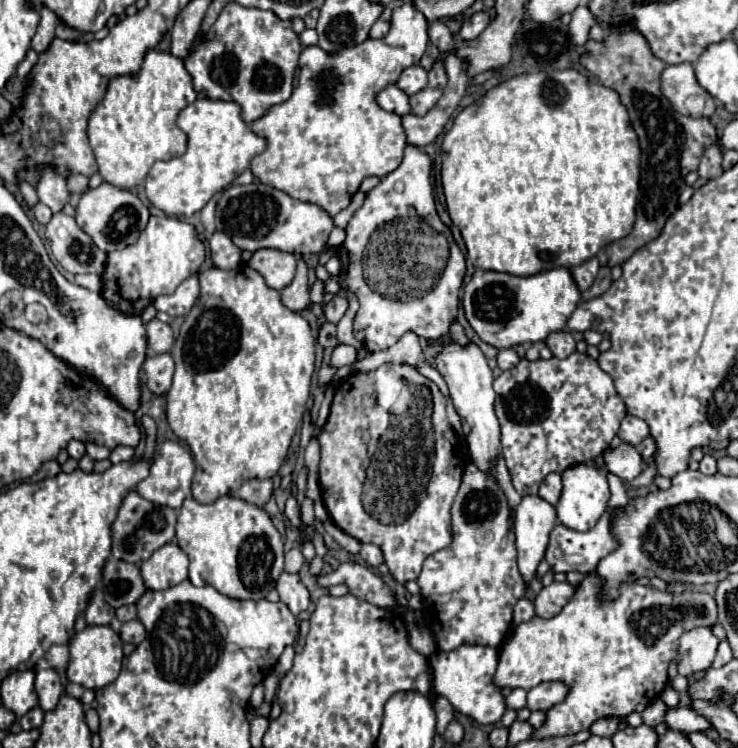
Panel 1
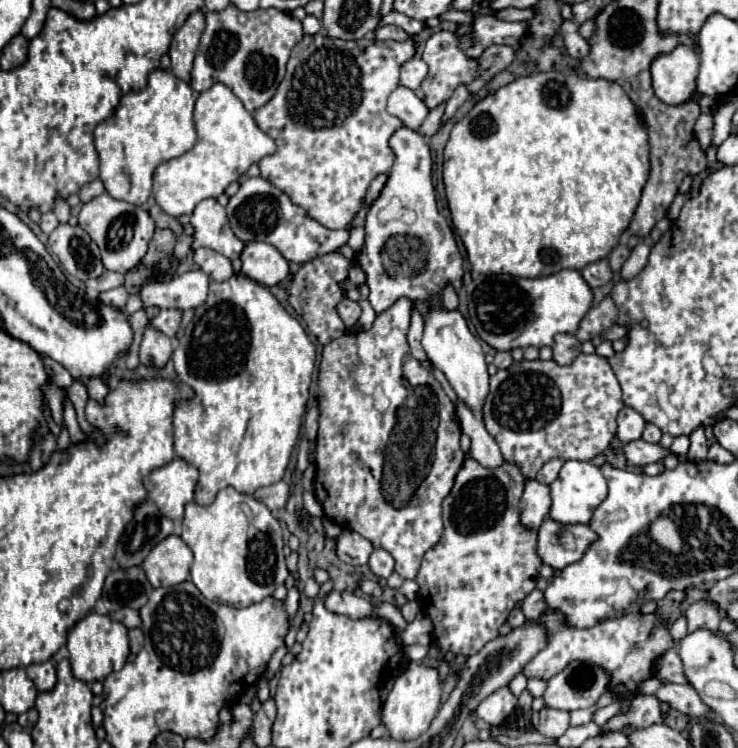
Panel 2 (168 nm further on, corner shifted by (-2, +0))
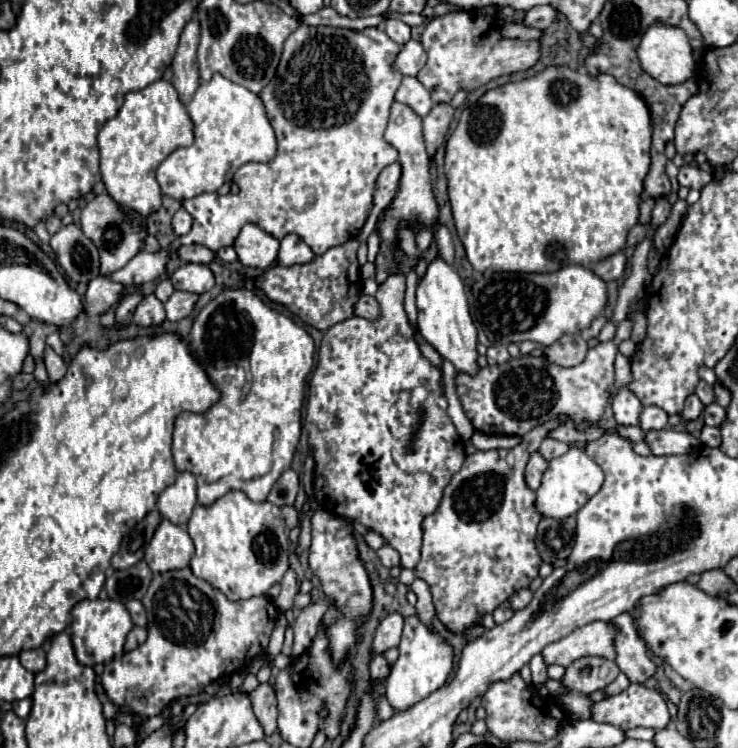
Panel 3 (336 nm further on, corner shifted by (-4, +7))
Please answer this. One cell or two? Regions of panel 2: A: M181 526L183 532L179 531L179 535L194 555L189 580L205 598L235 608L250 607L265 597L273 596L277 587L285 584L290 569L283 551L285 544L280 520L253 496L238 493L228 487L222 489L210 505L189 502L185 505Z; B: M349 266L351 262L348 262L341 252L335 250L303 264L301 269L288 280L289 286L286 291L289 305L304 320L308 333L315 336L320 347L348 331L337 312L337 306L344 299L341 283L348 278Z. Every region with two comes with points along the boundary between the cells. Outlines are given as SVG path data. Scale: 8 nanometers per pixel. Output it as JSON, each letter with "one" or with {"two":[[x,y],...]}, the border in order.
{"A":"one","B":"one"}

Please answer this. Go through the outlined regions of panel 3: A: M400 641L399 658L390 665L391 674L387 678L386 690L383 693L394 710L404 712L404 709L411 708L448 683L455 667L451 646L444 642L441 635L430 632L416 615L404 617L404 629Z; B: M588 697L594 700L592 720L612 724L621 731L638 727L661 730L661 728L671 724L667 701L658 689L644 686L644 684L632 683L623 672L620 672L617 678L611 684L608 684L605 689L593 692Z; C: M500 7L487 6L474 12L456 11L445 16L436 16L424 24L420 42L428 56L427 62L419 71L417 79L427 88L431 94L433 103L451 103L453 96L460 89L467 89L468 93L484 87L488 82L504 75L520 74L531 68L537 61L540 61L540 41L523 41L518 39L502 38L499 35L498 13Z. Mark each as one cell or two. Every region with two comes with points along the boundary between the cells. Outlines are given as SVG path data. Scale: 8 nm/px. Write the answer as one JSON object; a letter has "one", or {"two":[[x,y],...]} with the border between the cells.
{"A":"one","B":{"two":[[631,682],[620,692],[610,696],[606,695],[594,703]]},"C":"one"}

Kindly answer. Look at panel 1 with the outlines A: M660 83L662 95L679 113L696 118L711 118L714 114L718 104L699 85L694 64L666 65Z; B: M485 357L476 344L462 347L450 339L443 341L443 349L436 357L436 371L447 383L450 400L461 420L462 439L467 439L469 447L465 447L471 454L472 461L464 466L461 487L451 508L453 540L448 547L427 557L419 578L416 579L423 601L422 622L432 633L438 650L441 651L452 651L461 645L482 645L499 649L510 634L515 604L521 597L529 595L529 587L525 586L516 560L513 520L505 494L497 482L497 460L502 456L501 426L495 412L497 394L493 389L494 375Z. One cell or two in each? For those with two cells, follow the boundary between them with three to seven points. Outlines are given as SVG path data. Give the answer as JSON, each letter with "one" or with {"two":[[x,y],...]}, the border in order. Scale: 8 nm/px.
{"A":"one","B":{"two":[[471,462],[478,470],[486,473],[496,481]]}}

